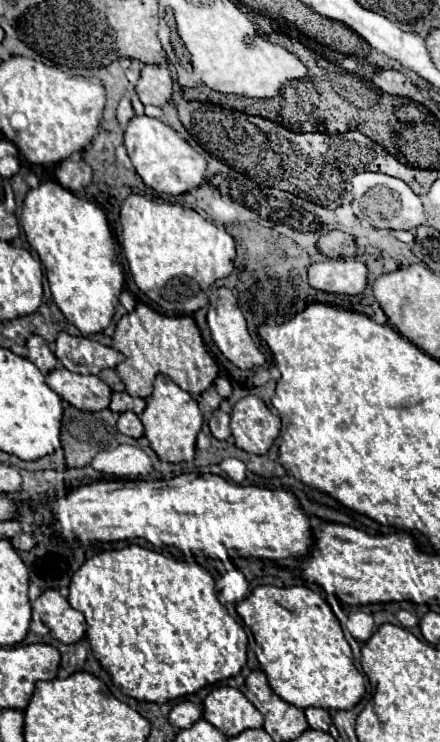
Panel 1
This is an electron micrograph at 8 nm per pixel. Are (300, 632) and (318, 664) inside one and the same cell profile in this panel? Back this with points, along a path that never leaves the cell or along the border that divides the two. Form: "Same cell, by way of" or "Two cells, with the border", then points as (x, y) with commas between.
Same cell, by way of (316, 665)

